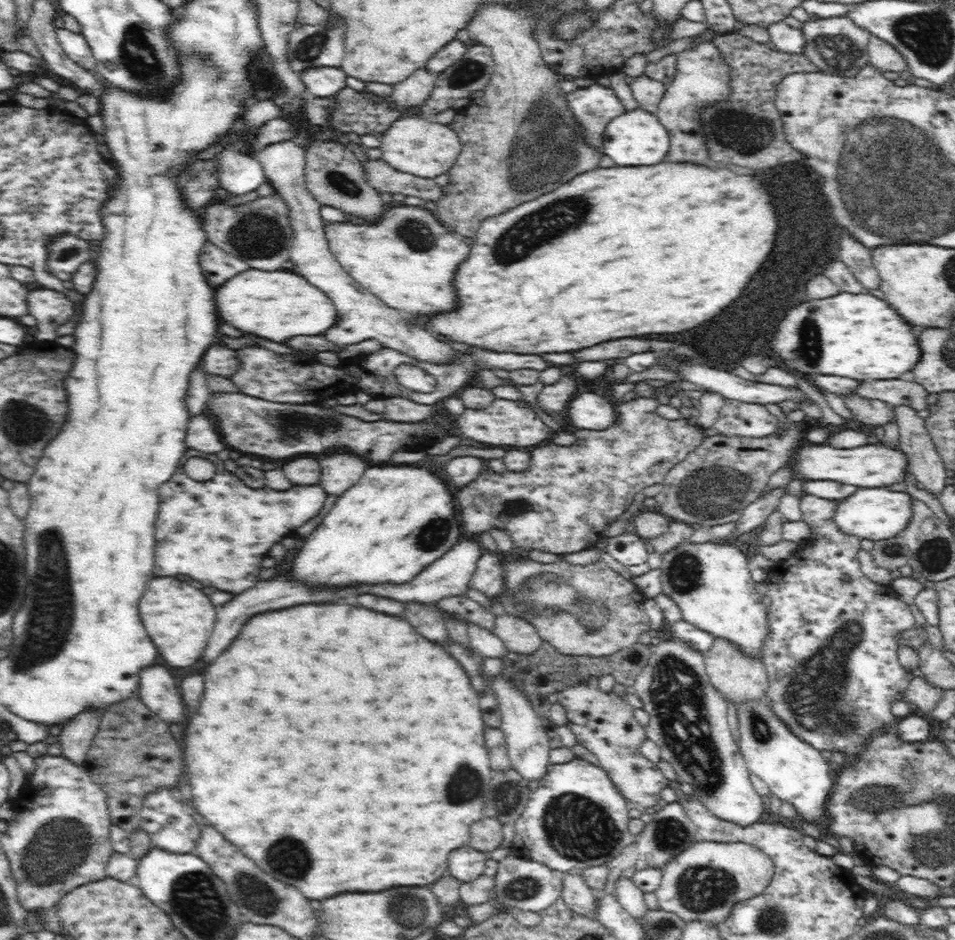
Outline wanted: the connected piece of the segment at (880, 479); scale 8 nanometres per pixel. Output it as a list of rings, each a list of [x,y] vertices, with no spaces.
[[[886,442],[862,444],[856,448],[832,448],[832,446],[804,446],[796,456],[796,472],[804,480],[830,480],[850,484],[859,488],[887,487],[904,481],[907,470],[907,456],[899,446],[889,446]]]

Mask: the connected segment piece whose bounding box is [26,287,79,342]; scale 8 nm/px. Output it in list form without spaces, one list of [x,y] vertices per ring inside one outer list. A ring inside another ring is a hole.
[[[43,287],[30,290],[26,296],[30,296],[30,302],[34,302],[34,308],[30,308],[29,314],[36,318],[38,336],[33,337],[39,342],[52,342],[56,327],[64,325],[68,318],[78,318],[79,307],[61,292]]]

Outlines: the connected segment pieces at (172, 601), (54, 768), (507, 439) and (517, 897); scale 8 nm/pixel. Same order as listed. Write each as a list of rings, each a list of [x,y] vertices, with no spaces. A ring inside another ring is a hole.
[[[158,578],[148,582],[148,588],[140,602],[140,616],[160,656],[170,666],[178,668],[192,666],[202,656],[216,620],[210,598],[198,588],[176,578]]]
[[[44,754],[42,756],[36,756],[34,758],[35,768],[31,776],[27,776],[26,785],[23,787],[25,791],[19,794],[16,801],[12,801],[13,815],[7,820],[6,830],[1,833],[1,844],[8,857],[10,863],[10,871],[12,871],[12,877],[16,881],[16,890],[18,902],[22,904],[22,907],[26,911],[32,913],[34,911],[44,911],[46,909],[56,906],[60,899],[68,894],[71,890],[74,890],[77,886],[89,882],[96,882],[102,880],[107,876],[106,867],[108,858],[112,854],[113,847],[110,845],[111,840],[109,839],[110,826],[113,824],[110,821],[110,814],[108,813],[108,806],[106,805],[106,794],[101,790],[98,784],[92,781],[90,771],[88,771],[86,765],[74,764],[74,761],[64,758],[62,755],[54,756],[50,754]]]
[[[495,398],[494,402],[486,408],[468,408],[458,416],[458,429],[462,431],[462,436],[472,438],[478,442],[500,445],[500,446],[520,446],[522,448],[532,448],[550,436],[551,430],[548,425],[538,417],[536,409],[530,404],[522,402],[512,402],[512,400],[502,400]]]
[[[507,854],[497,862],[497,871],[493,879],[491,900],[496,902],[501,911],[519,908],[524,911],[541,912],[554,901],[562,901],[562,873],[528,857]]]

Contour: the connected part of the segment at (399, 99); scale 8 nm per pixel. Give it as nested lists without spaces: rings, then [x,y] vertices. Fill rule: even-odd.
[[[419,69],[397,85],[392,85],[390,98],[393,99],[393,106],[405,108],[405,110],[424,106],[426,98],[431,96],[435,78],[435,74]]]

